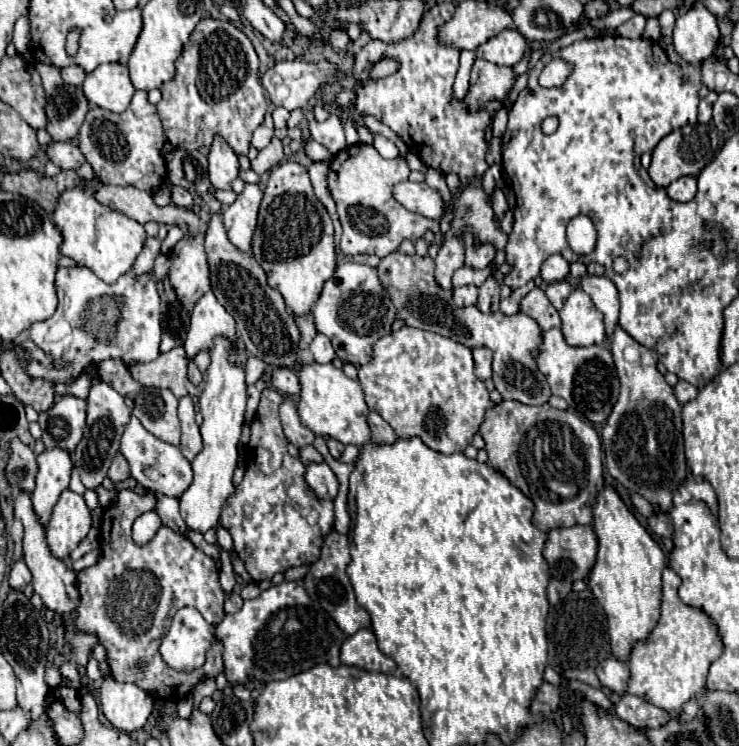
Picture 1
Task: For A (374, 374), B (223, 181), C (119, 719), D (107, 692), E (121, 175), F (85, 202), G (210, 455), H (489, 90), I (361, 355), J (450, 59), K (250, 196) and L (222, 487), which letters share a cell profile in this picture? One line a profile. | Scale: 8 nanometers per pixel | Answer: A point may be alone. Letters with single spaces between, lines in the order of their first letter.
A
B
C D
E
F
G L
H
I
J
K

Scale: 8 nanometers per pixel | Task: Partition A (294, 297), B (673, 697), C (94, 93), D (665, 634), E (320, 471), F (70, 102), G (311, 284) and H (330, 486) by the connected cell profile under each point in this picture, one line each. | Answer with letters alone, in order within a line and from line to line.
A G
B D
C
E H
F

